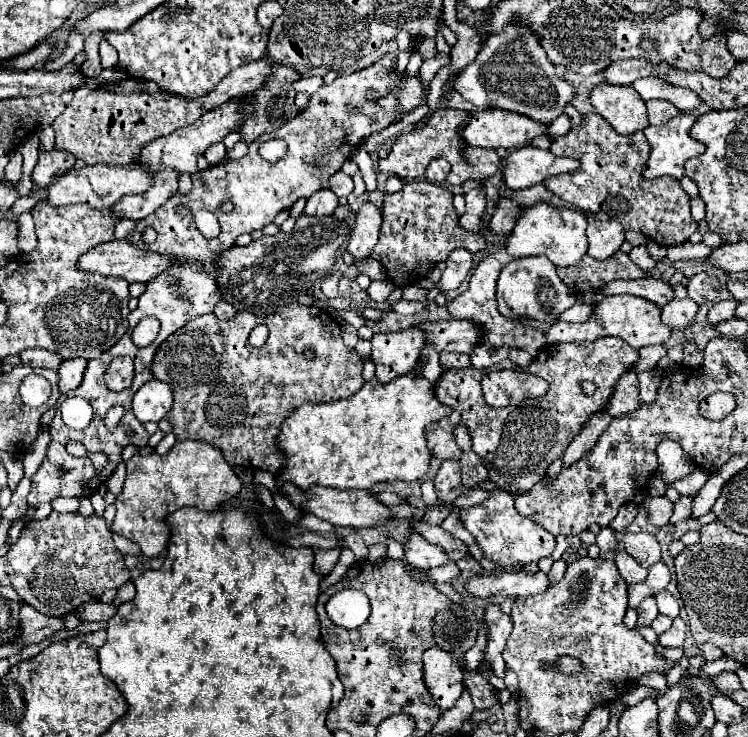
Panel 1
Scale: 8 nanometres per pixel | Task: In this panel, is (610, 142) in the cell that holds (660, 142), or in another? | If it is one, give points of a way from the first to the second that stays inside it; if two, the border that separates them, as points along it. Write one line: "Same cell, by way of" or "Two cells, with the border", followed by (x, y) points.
Two cells, with the border (644, 132), (646, 139), (650, 142), (651, 151), (642, 175), (649, 180), (663, 176), (675, 177), (680, 180)

